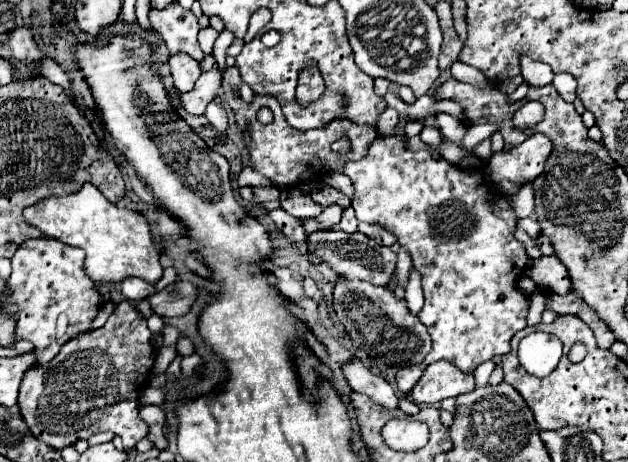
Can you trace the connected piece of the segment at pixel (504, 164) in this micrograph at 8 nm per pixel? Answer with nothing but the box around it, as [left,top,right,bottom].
[486,133,552,183]

